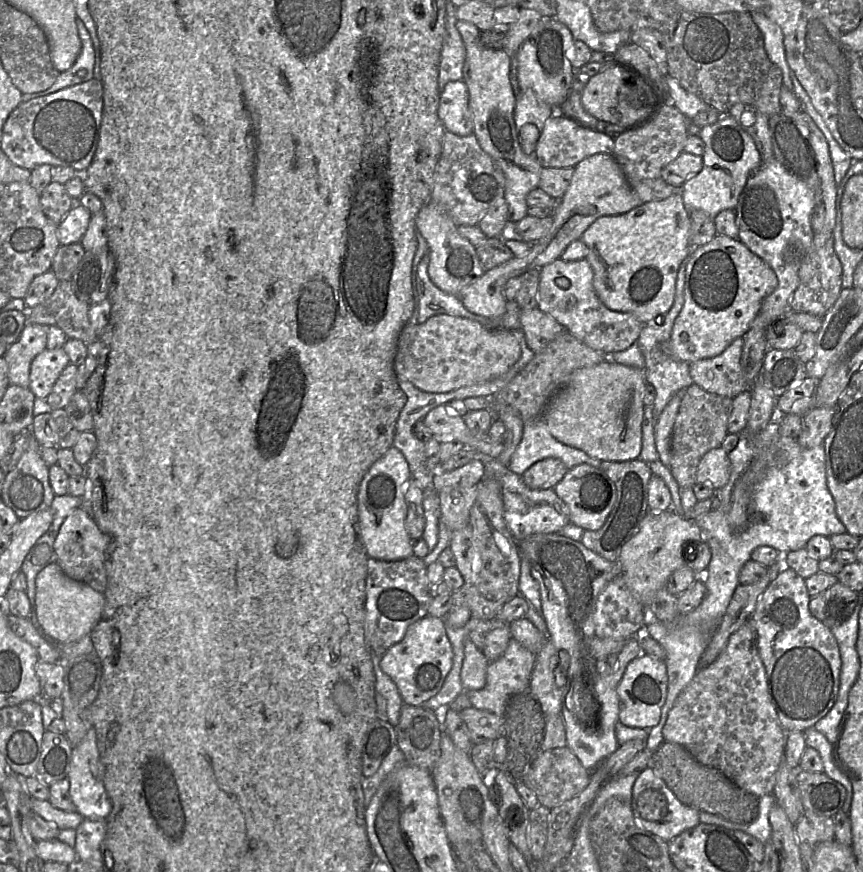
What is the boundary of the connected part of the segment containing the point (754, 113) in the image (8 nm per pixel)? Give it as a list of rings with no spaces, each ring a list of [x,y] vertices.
[[[737,103],[729,109],[731,115],[753,138],[762,164],[775,158],[769,130],[769,118],[750,105]]]

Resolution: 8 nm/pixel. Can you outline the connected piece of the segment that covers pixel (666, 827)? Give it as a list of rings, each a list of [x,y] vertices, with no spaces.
[[[651,765],[638,775],[632,789],[631,805],[637,822],[667,842],[700,822],[699,811],[679,801]]]

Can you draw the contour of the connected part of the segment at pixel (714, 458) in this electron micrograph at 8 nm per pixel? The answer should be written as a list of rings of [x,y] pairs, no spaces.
[[[714,448],[701,458],[696,472],[696,482],[710,482],[717,491],[730,476],[731,463],[728,453],[722,448]]]

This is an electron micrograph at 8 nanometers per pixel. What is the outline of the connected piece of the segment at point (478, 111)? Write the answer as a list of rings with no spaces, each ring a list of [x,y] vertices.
[[[457,20],[456,28],[462,38],[466,57],[463,81],[469,93],[469,108],[473,134],[481,148],[493,159],[505,176],[504,198],[508,205],[507,221],[517,223],[527,215],[528,193],[539,186],[543,167],[534,155],[527,155],[519,143],[514,121],[516,95],[510,81],[511,56],[503,49],[486,48],[480,44],[480,30],[473,23]]]

